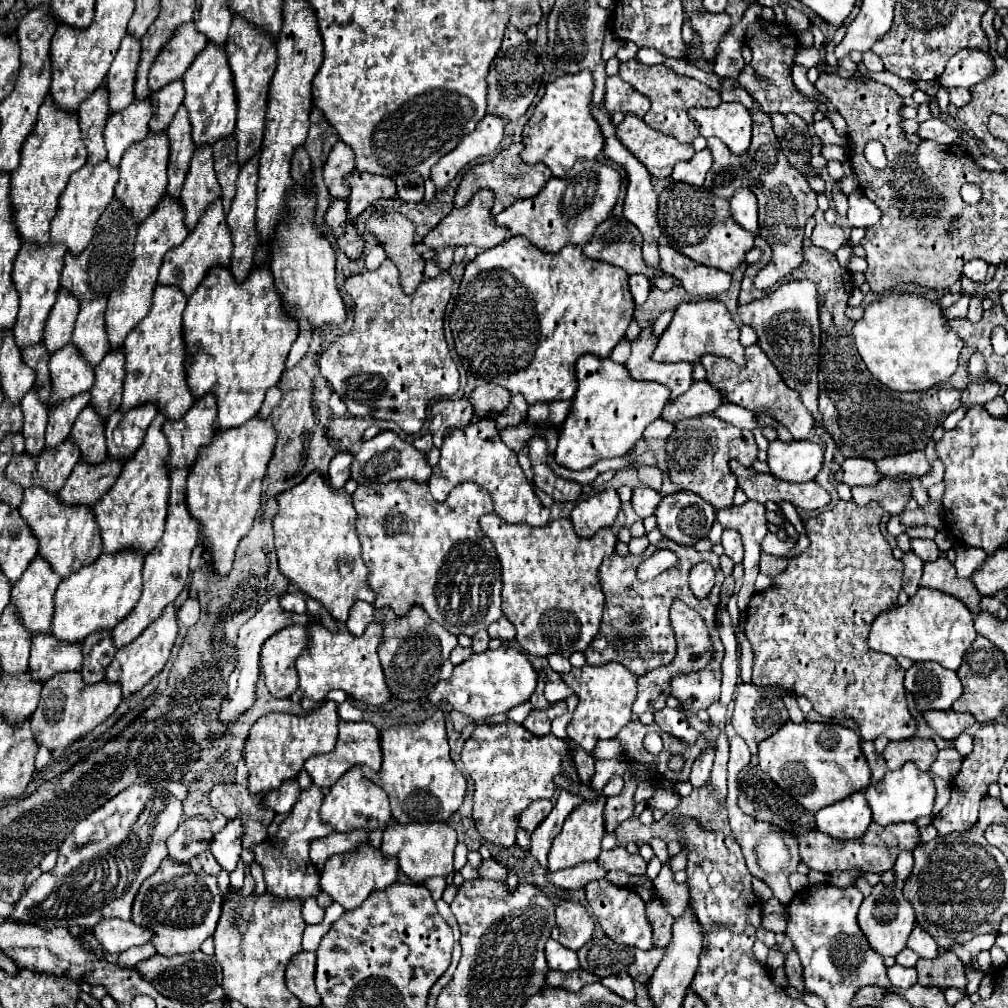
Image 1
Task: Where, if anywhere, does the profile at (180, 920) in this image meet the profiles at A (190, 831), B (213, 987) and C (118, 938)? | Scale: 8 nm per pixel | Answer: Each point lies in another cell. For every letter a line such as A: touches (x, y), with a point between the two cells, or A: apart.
A: touches (177, 861)
B: touches (177, 954)
C: touches (144, 928)

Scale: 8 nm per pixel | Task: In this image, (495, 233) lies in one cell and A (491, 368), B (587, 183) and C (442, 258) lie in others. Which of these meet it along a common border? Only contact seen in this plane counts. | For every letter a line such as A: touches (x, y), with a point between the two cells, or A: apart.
A: touches (495, 245)
B: touches (499, 224)
C: touches (445, 247)

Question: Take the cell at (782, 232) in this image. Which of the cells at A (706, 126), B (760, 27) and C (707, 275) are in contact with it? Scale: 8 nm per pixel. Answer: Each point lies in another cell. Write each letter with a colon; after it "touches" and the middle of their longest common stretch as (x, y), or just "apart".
A: touches (751, 130)
B: touches (762, 109)
C: apart

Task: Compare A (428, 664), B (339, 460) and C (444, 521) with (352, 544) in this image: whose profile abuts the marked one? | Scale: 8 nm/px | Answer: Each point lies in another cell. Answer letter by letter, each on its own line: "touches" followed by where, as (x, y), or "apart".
A: touches (353, 605)
B: touches (330, 485)
C: touches (360, 550)

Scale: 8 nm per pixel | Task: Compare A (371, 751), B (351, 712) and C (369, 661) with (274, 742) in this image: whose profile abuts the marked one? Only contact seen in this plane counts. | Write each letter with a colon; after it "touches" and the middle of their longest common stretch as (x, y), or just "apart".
A: touches (325, 753)
B: touches (337, 712)
C: touches (315, 708)

